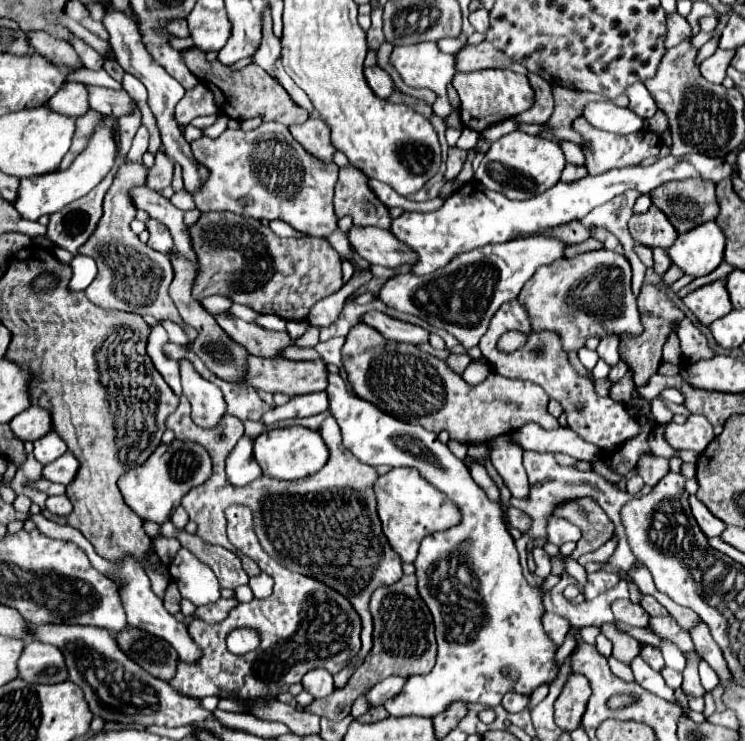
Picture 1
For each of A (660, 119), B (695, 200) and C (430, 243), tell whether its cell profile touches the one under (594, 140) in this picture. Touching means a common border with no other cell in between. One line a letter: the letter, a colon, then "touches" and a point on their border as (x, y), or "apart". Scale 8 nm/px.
A: touches (652, 131)
B: apart
C: touches (615, 168)

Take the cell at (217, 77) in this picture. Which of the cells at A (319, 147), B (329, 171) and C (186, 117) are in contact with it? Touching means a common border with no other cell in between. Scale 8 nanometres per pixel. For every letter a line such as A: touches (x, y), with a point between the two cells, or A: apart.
A: touches (298, 122)
B: touches (277, 121)
C: touches (211, 93)

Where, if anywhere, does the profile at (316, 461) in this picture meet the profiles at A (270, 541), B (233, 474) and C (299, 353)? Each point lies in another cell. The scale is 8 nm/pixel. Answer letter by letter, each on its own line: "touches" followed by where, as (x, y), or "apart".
A: touches (311, 474)
B: touches (255, 458)
C: apart

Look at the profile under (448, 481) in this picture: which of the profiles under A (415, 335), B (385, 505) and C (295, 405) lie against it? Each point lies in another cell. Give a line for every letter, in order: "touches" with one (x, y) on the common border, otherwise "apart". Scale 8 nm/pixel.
A: apart
B: touches (441, 493)
C: touches (329, 401)

